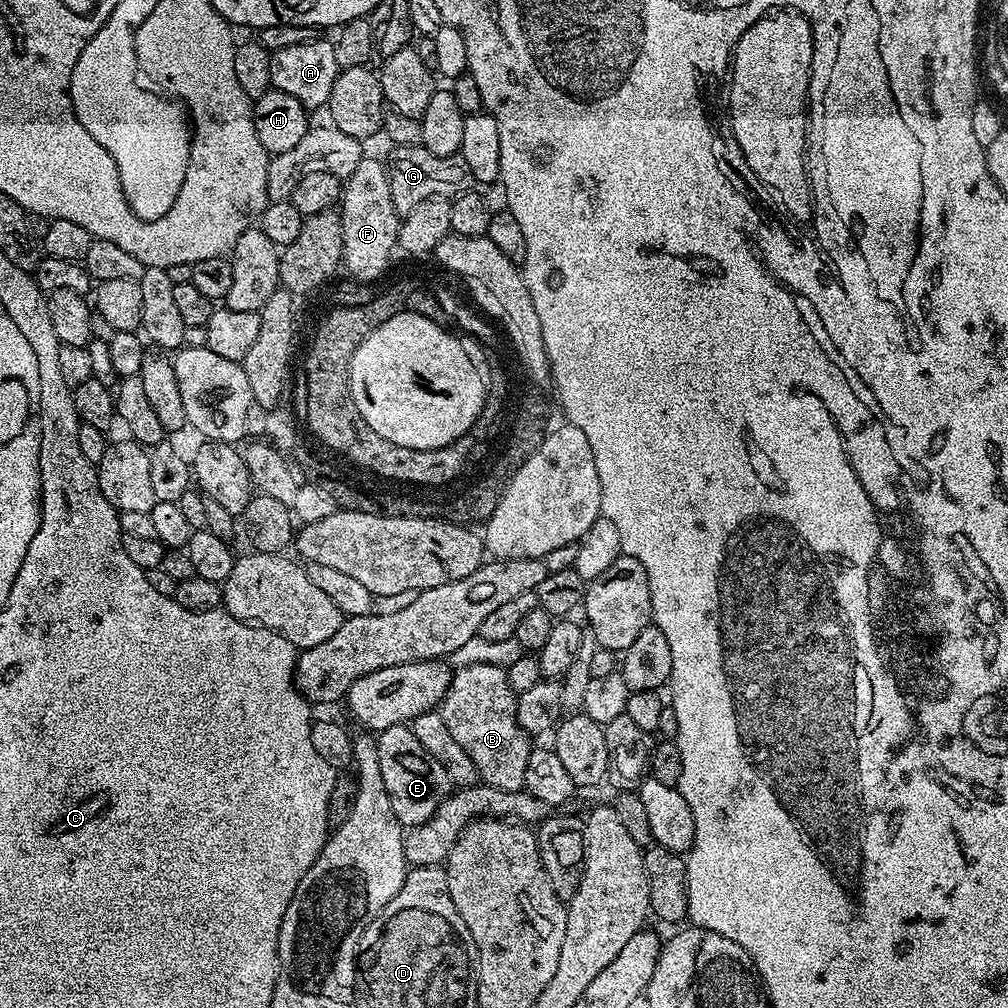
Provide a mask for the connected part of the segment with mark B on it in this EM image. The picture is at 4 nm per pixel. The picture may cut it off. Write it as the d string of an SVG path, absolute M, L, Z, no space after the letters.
M479 664L455 669L452 684L438 705L446 730L450 730L458 746L470 754L479 779L492 788L507 792L524 788L526 762L530 762L533 750L528 733L518 724L517 695L508 681L507 668Z

